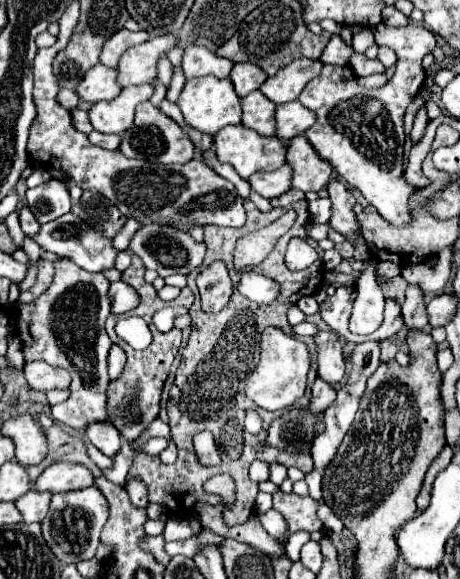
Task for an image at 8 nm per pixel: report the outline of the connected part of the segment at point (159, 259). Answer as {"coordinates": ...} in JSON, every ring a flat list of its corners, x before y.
{"coordinates":[[142,225,130,239,128,251,136,255,146,269,158,271,160,277,168,277,174,273,188,275,192,269,200,267,206,255,206,243,196,241,190,233,182,233,182,229,174,229,172,225]]}

